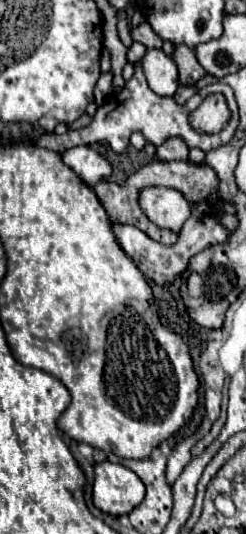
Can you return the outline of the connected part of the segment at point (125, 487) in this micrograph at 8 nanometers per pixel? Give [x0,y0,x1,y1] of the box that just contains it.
[93,463,145,517]

